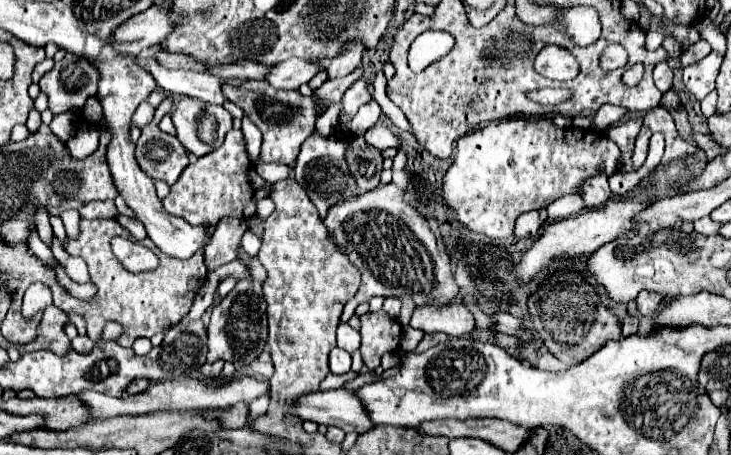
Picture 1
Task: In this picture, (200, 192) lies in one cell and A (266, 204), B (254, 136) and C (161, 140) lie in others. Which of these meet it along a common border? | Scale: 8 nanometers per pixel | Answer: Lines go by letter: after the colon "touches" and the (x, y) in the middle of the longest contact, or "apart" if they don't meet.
A: touches (258, 200)
B: touches (246, 147)
C: touches (179, 175)

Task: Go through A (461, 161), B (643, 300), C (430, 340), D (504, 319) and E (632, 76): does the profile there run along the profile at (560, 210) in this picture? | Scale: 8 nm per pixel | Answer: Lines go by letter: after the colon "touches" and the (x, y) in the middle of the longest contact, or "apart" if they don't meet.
A: touches (559, 197)
B: apart
C: apart
D: apart
E: apart

